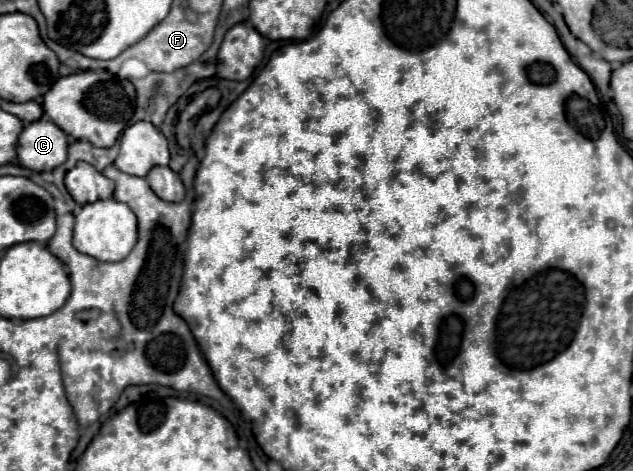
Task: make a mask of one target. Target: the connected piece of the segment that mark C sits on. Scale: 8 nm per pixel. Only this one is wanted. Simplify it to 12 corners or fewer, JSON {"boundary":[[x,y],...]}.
{"boundary":[[48,118],[24,126],[18,162],[42,172],[66,162],[66,134]]}

